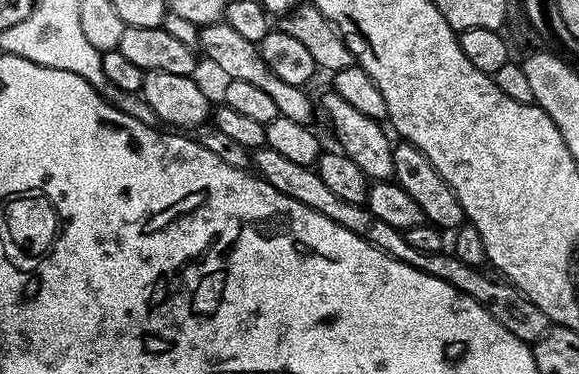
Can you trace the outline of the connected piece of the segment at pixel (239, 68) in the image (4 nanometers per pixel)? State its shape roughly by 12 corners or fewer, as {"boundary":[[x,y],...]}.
{"boundary":[[223,20],[201,26],[199,53],[225,74],[262,88],[282,118],[305,124],[314,102],[278,80],[257,43]]}

